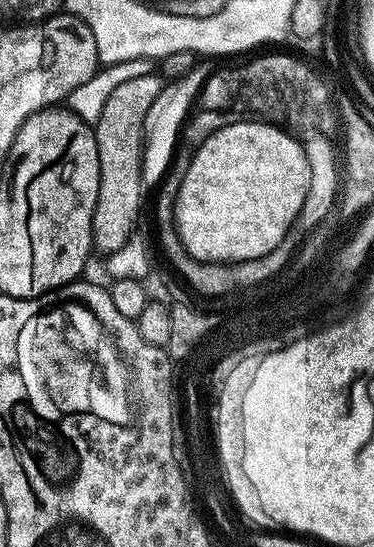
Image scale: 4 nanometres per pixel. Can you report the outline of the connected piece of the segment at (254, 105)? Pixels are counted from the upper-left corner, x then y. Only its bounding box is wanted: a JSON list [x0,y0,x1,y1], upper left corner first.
[199,51,336,137]

